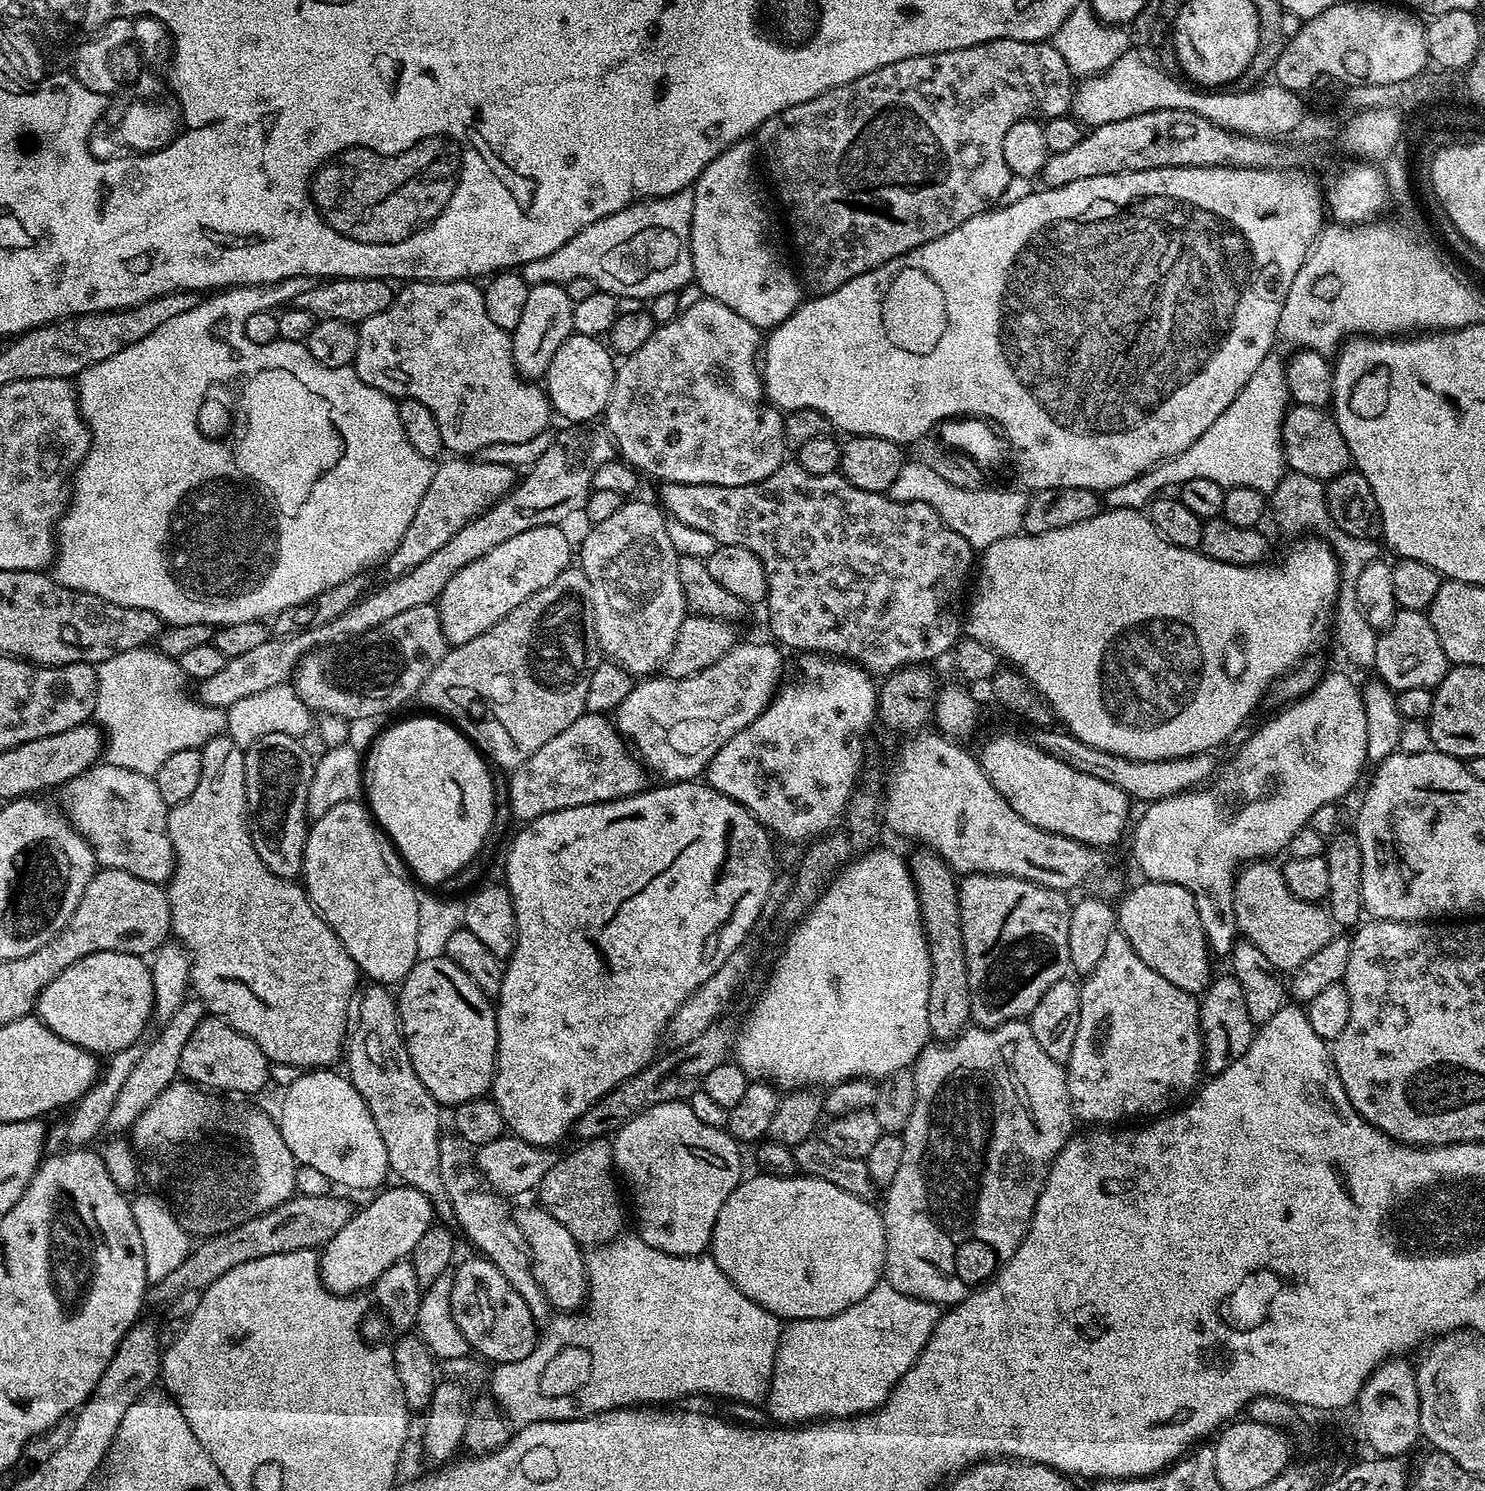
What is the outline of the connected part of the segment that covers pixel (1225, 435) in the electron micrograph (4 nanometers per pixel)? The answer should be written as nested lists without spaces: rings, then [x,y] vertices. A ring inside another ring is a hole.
[[[1269,354],[1262,366],[1258,366],[1258,370],[1250,374],[1250,382],[1242,386],[1234,402],[1230,402],[1230,406],[1226,406],[1226,410],[1222,410],[1222,414],[1214,418],[1210,430],[1206,430],[1202,438],[1198,438],[1172,459],[1163,460],[1155,468],[1147,468],[1130,482],[1104,489],[1103,507],[1144,510],[1161,495],[1164,486],[1182,485],[1194,478],[1210,478],[1226,490],[1250,486],[1254,490],[1270,494],[1286,474],[1282,426],[1284,415],[1290,407],[1290,397],[1288,384],[1284,381],[1285,367],[1283,359],[1280,361],[1276,354]]]

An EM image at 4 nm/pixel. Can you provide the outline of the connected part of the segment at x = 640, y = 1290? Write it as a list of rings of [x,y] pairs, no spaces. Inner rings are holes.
[[[621,1235],[609,1244],[593,1247],[587,1253],[588,1265],[588,1298],[586,1310],[579,1314],[556,1314],[543,1325],[542,1335],[537,1339],[534,1350],[526,1358],[513,1364],[498,1364],[491,1370],[492,1389],[490,1395],[500,1405],[509,1425],[523,1426],[543,1420],[581,1420],[587,1416],[597,1416],[599,1412],[608,1412],[611,1408],[631,1408],[633,1406],[668,1406],[671,1400],[680,1400],[683,1396],[721,1396],[724,1400],[737,1400],[740,1404],[752,1404],[763,1401],[772,1380],[774,1358],[780,1345],[783,1332],[782,1321],[770,1310],[758,1306],[758,1302],[750,1302],[722,1270],[718,1270],[718,1262],[714,1262],[711,1254],[698,1256],[675,1256],[662,1250],[654,1250],[639,1235]]]

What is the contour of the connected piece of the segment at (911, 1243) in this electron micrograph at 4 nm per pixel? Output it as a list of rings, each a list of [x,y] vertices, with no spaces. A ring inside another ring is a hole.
[[[1011,1020],[997,1028],[969,1026],[954,1040],[929,1042],[925,1044],[920,1056],[916,1059],[914,1071],[916,1073],[916,1101],[914,1102],[914,1114],[910,1114],[910,1122],[904,1127],[902,1133],[904,1137],[902,1166],[898,1166],[898,1175],[883,1193],[884,1208],[882,1207],[882,1215],[884,1217],[884,1237],[886,1238],[883,1279],[890,1286],[894,1286],[894,1290],[898,1290],[907,1296],[913,1296],[919,1300],[929,1300],[932,1304],[951,1306],[962,1303],[981,1284],[991,1280],[1007,1260],[1014,1258],[1018,1246],[1026,1238],[1028,1228],[1032,1224],[1032,1215],[1036,1209],[1036,1203],[1042,1194],[1044,1184],[1048,1181],[1048,1172],[1052,1169],[1052,1164],[1056,1161],[1057,1154],[1063,1150],[1066,1142],[1072,1139],[1074,1135],[1074,1129],[1072,1129],[1072,1124],[1074,1125],[1072,1099],[1068,1097],[1068,1073],[1065,1065],[1054,1062],[1054,1058],[1050,1058],[1050,1054],[1046,1054],[1046,1050],[1042,1050],[1042,1046],[1038,1046],[1030,1026],[1024,1020]],[[1000,1050],[1002,1050],[1002,1054],[1010,1054],[1012,1060],[1020,1052],[1020,1064],[1022,1064],[1020,1072],[1026,1070],[1026,1068],[1034,1068],[1034,1092],[1030,1094],[1030,1100],[1032,1100],[1034,1118],[1036,1118],[1036,1124],[1038,1124],[1038,1130],[1040,1130],[1038,1146],[1014,1146],[1014,1136],[998,1136],[998,1124],[992,1122],[992,1114],[990,1114],[990,1126],[988,1126],[988,1118],[986,1118],[988,1116],[988,1106],[984,1108],[984,1114],[982,1114],[982,1104],[988,1104],[988,1102],[982,1102],[982,1096],[974,1096],[974,1084],[972,1084],[974,1082],[974,1072],[972,1070],[976,1068],[978,1062],[980,1062],[980,1066],[988,1064],[988,1056],[990,1054],[994,1056],[994,1052],[1000,1052]]]

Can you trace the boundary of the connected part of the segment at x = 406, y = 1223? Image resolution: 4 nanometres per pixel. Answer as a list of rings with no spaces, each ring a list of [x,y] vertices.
[[[407,1186],[395,1187],[385,1187],[376,1194],[381,1196],[374,1197],[361,1212],[359,1209],[353,1214],[323,1245],[320,1252],[320,1277],[326,1290],[339,1296],[350,1296],[363,1293],[363,1288],[371,1289],[390,1266],[411,1257],[422,1234],[434,1224],[434,1209],[426,1194]]]

